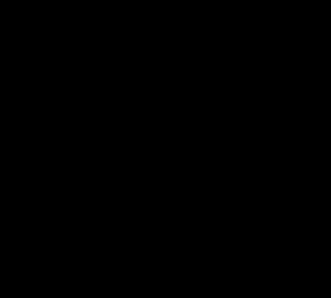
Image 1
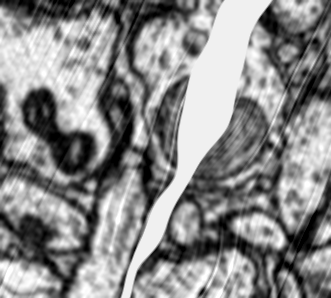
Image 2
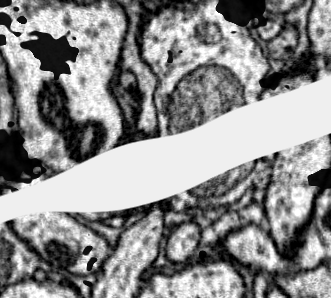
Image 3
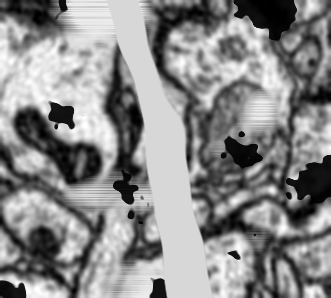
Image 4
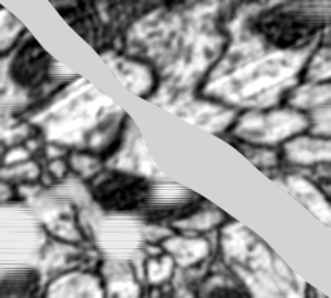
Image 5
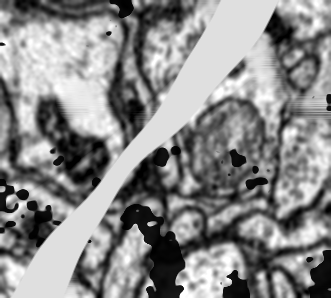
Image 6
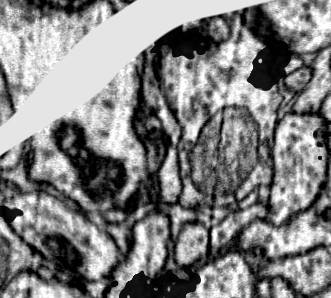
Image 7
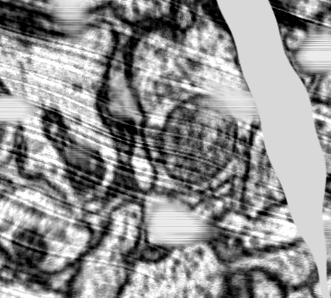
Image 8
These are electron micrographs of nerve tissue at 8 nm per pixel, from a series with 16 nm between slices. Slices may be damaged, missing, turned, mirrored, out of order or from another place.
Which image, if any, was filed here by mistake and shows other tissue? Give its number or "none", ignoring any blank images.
5

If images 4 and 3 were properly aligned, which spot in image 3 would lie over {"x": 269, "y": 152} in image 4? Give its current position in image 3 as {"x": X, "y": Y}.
{"x": 250, "y": 175}

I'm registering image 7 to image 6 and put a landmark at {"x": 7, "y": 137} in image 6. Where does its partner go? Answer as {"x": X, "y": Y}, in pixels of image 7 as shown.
{"x": 20, "y": 150}

